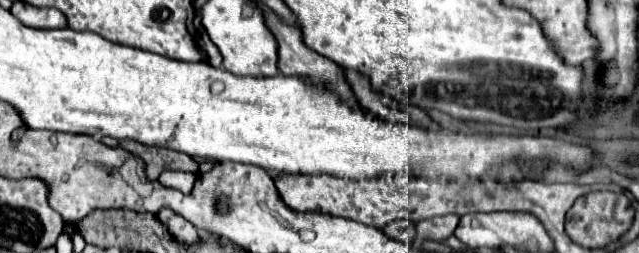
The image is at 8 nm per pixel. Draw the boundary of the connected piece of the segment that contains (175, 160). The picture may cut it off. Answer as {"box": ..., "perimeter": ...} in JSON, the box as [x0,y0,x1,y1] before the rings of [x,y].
{"box":[121,141,199,181],"perimeter":[[[123,141],[121,147],[127,149],[129,153],[133,153],[135,157],[143,159],[143,163],[145,163],[145,175],[147,175],[149,181],[155,181],[161,175],[163,169],[189,171],[193,175],[199,173],[197,161],[191,159],[189,155],[185,155],[185,153],[167,151],[167,149],[155,149],[155,147],[139,145],[137,141]]]}

